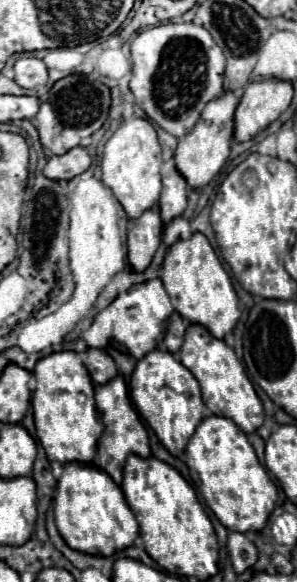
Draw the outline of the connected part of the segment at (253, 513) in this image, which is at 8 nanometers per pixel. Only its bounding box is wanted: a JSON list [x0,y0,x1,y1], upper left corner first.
[181,418,277,532]

